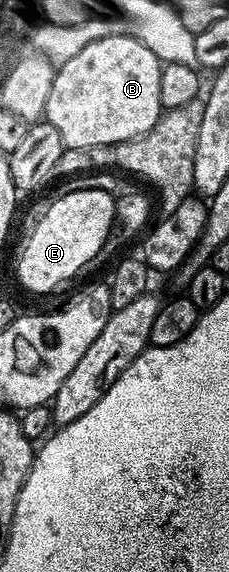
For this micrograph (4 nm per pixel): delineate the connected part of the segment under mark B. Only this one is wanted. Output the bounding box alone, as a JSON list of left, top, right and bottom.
[46,40,164,150]

